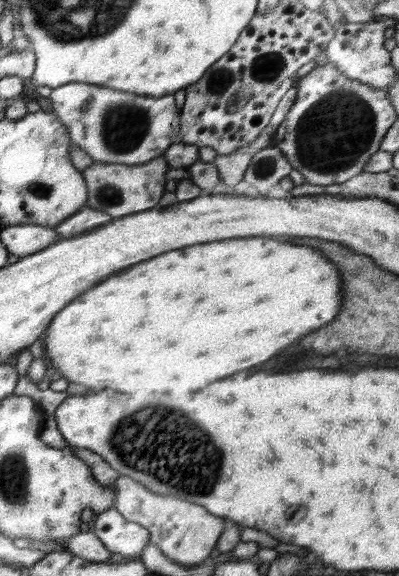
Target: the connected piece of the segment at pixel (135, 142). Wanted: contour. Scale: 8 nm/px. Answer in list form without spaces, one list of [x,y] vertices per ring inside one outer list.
[[[70,82],[55,87],[49,98],[58,119],[70,135],[73,145],[86,151],[92,160],[103,164],[138,165],[162,157],[170,145],[180,141],[180,110],[176,106],[174,94],[160,97],[144,97],[135,93],[115,90],[101,85]]]

